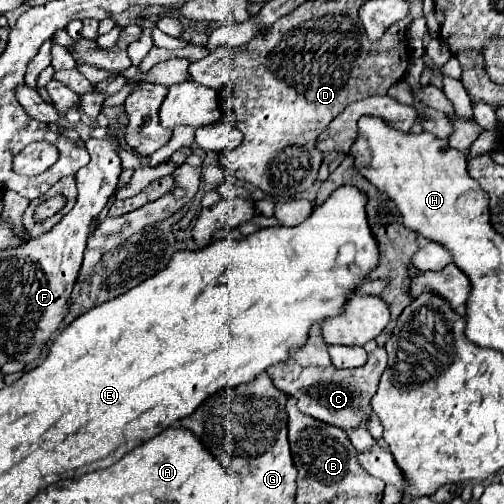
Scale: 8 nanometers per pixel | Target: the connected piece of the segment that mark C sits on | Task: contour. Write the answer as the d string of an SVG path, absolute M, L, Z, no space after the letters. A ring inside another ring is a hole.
M314 324L314 328L310 330L310 342L298 348L290 356L290 360L282 364L274 364L274 368L268 368L266 372L272 376L276 388L298 400L300 412L306 412L308 416L314 416L326 424L334 424L342 430L354 430L366 426L370 420L372 414L370 400L376 394L376 386L384 368L386 368L384 348L376 348L374 352L370 352L368 362L364 366L350 370L334 368L328 356L328 346L320 332L320 324Z

